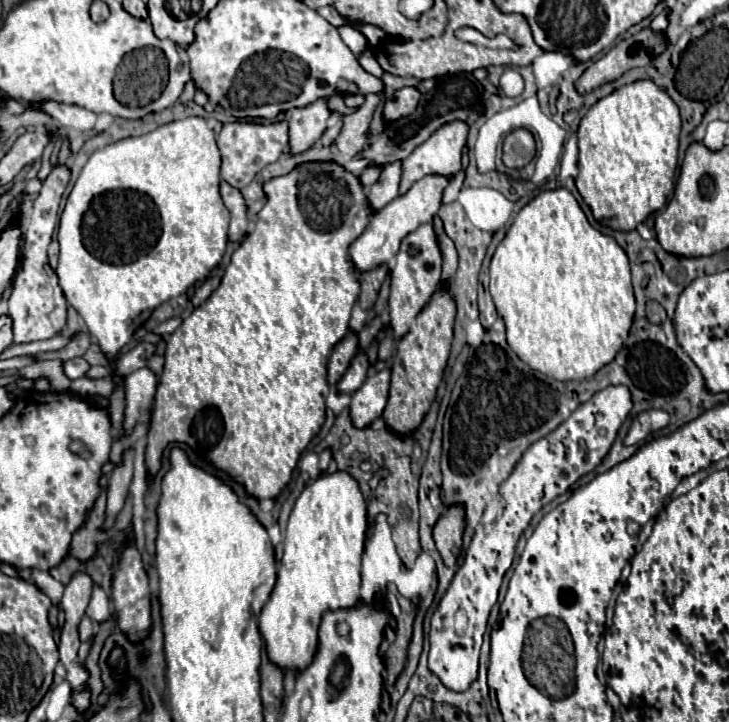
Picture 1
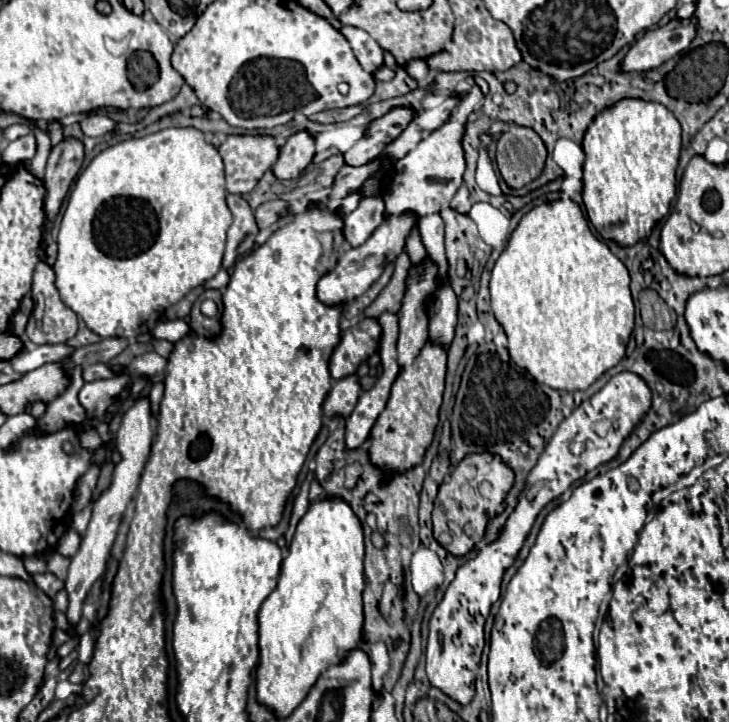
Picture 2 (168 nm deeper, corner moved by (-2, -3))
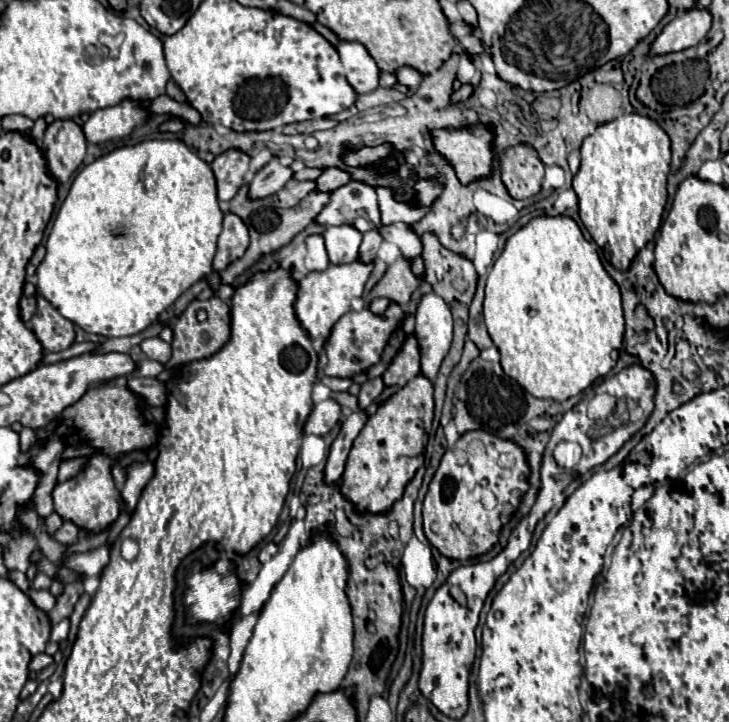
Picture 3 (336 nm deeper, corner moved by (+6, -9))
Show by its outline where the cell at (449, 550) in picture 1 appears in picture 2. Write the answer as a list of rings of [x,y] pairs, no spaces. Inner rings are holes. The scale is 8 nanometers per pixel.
[[[479,452],[469,454],[455,466],[449,482],[439,486],[439,494],[433,508],[433,534],[435,540],[453,556],[465,556],[481,536],[485,536],[485,528],[491,518],[505,510],[505,496],[511,490],[515,480],[513,470],[493,454]]]

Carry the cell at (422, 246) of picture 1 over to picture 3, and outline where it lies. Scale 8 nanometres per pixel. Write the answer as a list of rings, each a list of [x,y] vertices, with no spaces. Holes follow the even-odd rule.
[[[411,334],[405,338],[405,342],[399,348],[399,352],[395,354],[393,362],[385,370],[383,382],[385,382],[385,386],[403,386],[407,380],[411,380],[411,376],[417,376],[419,372],[421,372],[419,344],[417,344],[415,336]]]

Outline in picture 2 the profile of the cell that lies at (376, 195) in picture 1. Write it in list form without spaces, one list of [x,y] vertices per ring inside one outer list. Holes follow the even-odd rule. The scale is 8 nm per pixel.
[[[363,198],[351,214],[343,218],[343,236],[351,246],[361,246],[373,232],[375,228],[383,222],[383,198]]]

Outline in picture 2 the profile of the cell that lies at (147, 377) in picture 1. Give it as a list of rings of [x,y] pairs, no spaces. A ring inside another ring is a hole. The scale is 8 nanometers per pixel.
[[[139,400],[133,404],[131,410],[125,410],[123,420],[121,420],[121,428],[117,430],[117,450],[121,452],[123,460],[115,466],[113,472],[113,482],[109,486],[109,490],[93,504],[93,516],[89,522],[89,528],[81,540],[81,548],[79,552],[71,558],[71,566],[69,566],[69,576],[65,580],[65,588],[69,592],[69,610],[67,610],[67,618],[71,622],[71,626],[75,628],[79,618],[81,618],[81,608],[83,608],[83,600],[89,592],[89,588],[93,586],[93,582],[105,572],[105,560],[111,552],[121,516],[127,508],[127,504],[131,502],[131,498],[135,496],[137,488],[139,488],[139,480],[141,480],[141,472],[145,468],[145,462],[149,458],[151,452],[151,440],[153,440],[153,430],[151,430],[151,410],[149,410],[149,400]]]

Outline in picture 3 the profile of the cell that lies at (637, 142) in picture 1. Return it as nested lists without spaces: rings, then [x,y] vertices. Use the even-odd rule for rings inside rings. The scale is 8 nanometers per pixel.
[[[635,112],[597,126],[597,130],[581,144],[581,168],[573,176],[573,190],[579,198],[579,216],[591,238],[603,250],[603,256],[619,270],[627,270],[637,252],[653,240],[659,230],[663,208],[667,204],[669,164],[671,140],[667,132],[655,120]]]

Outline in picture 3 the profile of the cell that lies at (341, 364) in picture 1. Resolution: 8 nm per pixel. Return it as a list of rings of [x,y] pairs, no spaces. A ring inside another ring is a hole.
[[[391,304],[383,316],[375,316],[369,308],[363,308],[361,312],[347,312],[345,316],[339,318],[335,328],[331,330],[331,336],[327,340],[327,366],[325,366],[325,376],[335,376],[335,378],[353,378],[359,372],[365,372],[369,366],[377,364],[381,358],[381,352],[391,336],[391,332],[401,324],[403,320],[403,310],[397,304]]]

